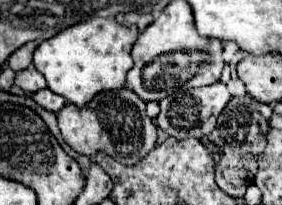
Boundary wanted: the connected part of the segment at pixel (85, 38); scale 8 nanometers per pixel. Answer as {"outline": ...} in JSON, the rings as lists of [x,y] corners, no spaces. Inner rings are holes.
{"outline":[[[90,19],[68,27],[54,35],[52,39],[38,45],[34,51],[34,67],[46,77],[48,89],[62,95],[76,107],[88,105],[94,95],[102,91],[122,89],[126,85],[126,73],[132,69],[134,61],[130,49],[138,37],[138,27],[124,27],[114,19]]]}

